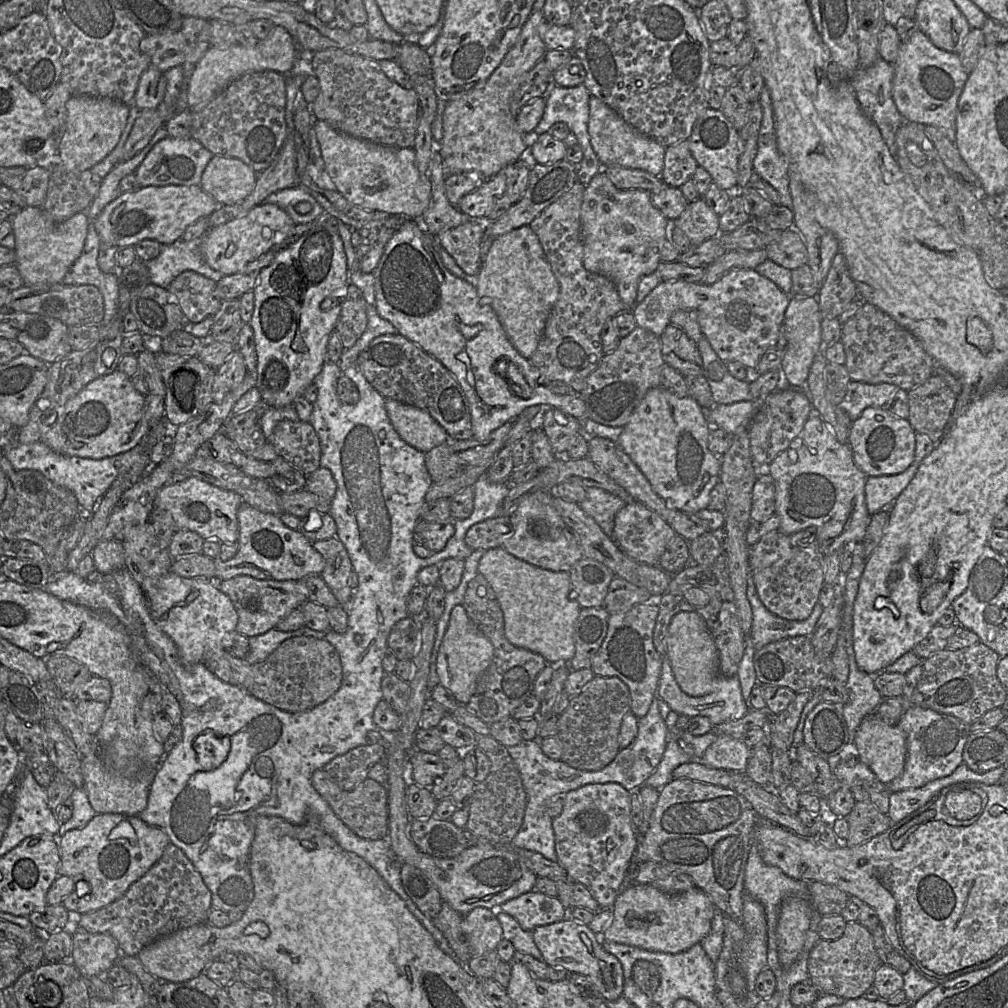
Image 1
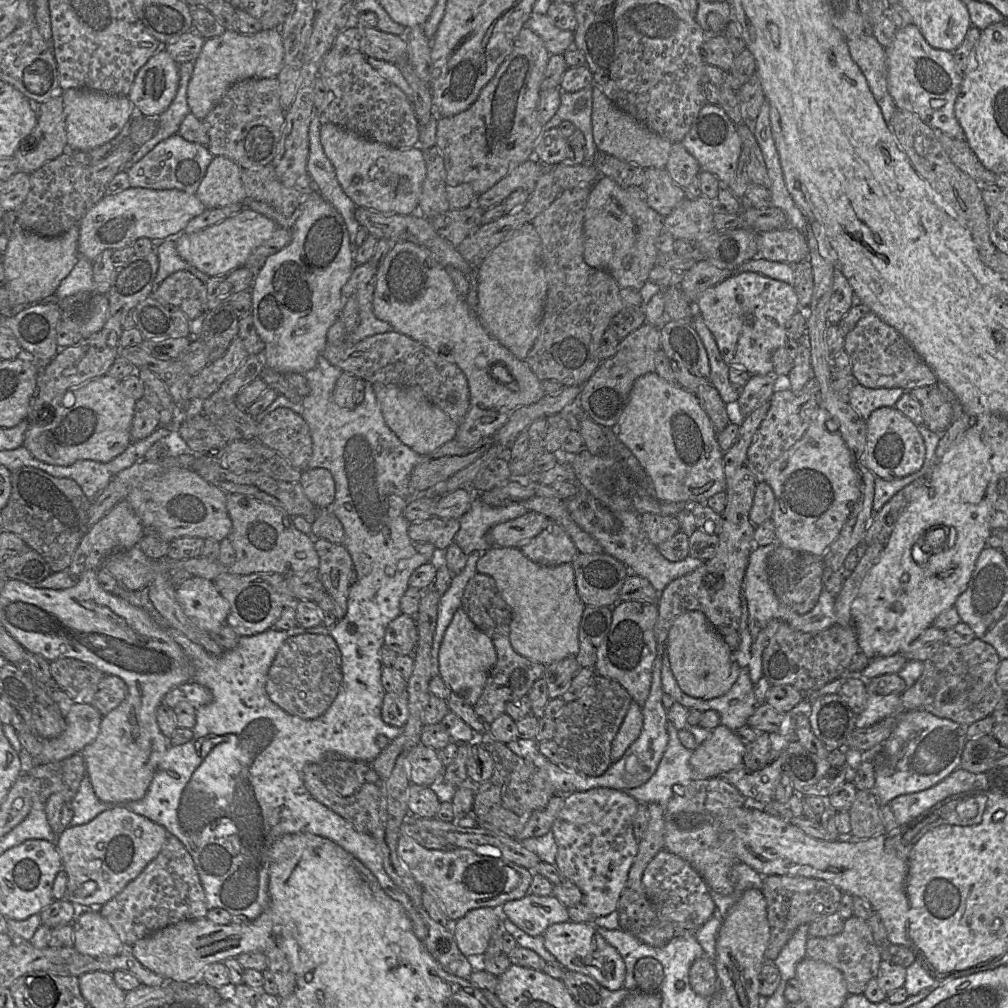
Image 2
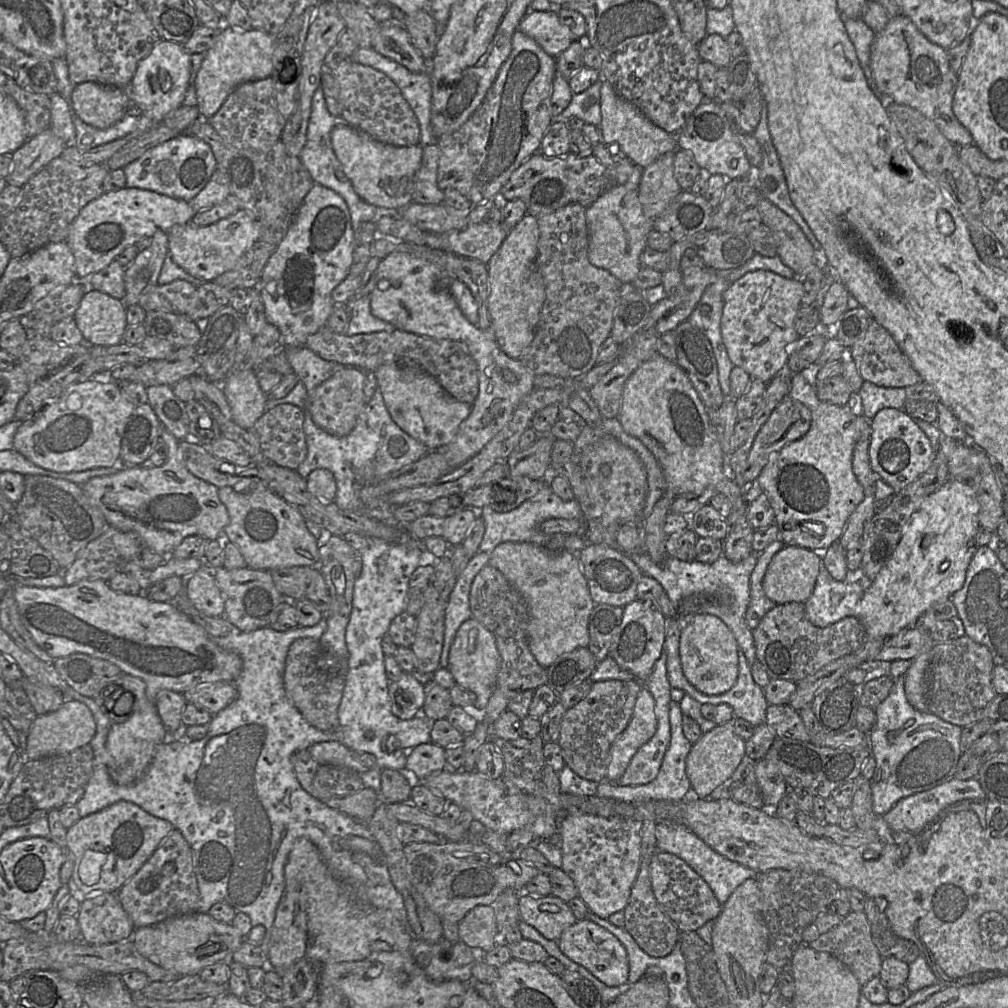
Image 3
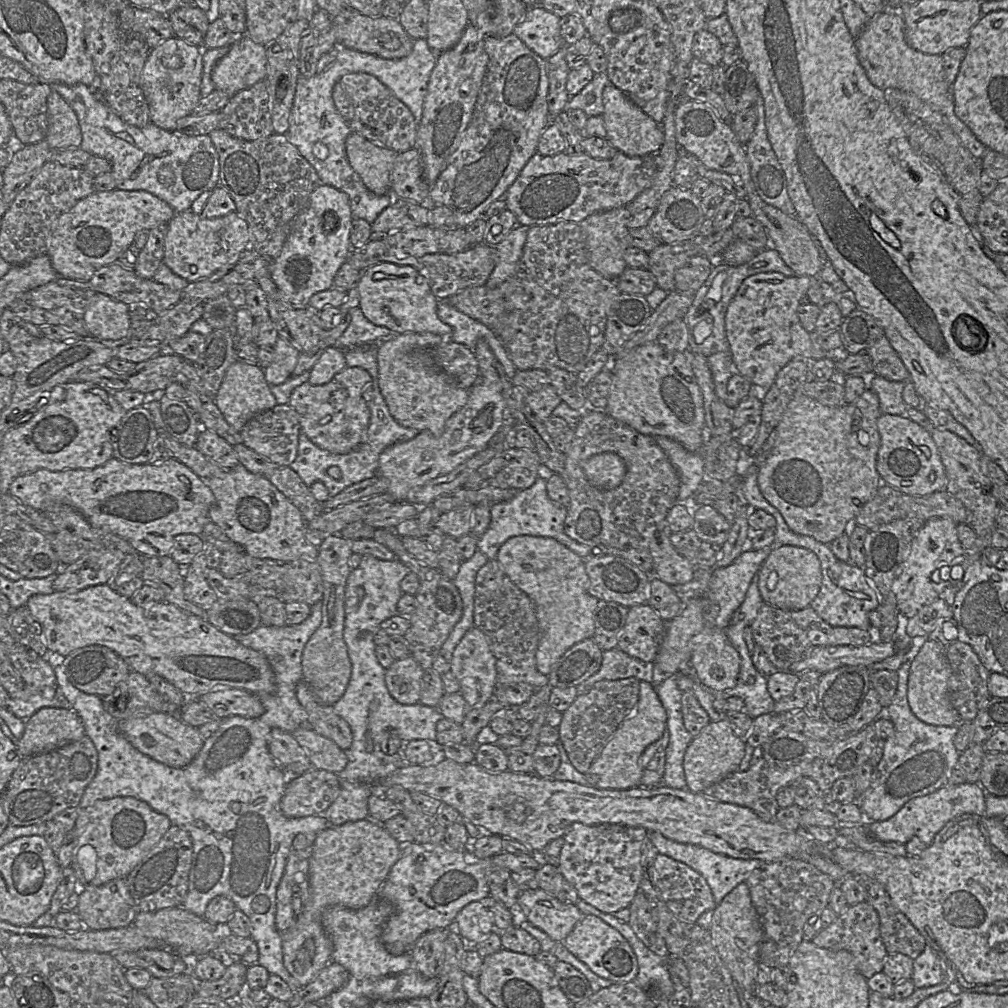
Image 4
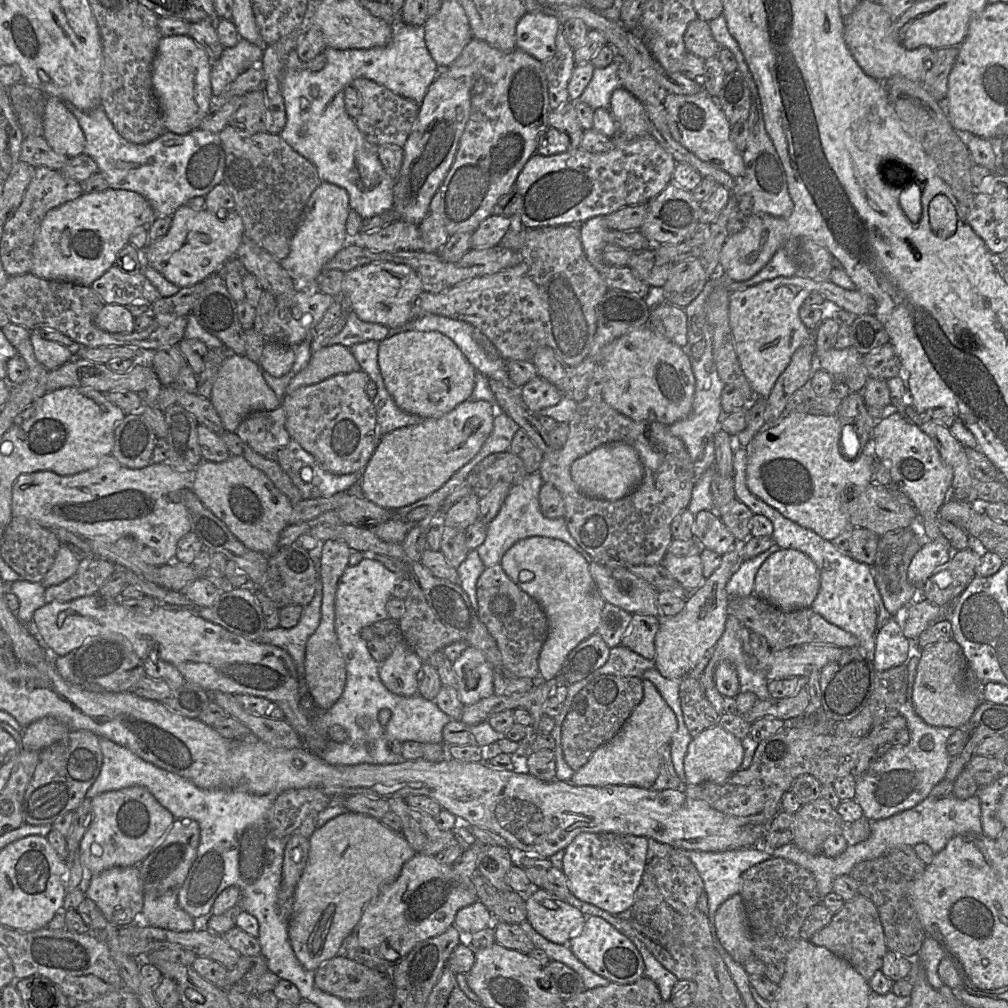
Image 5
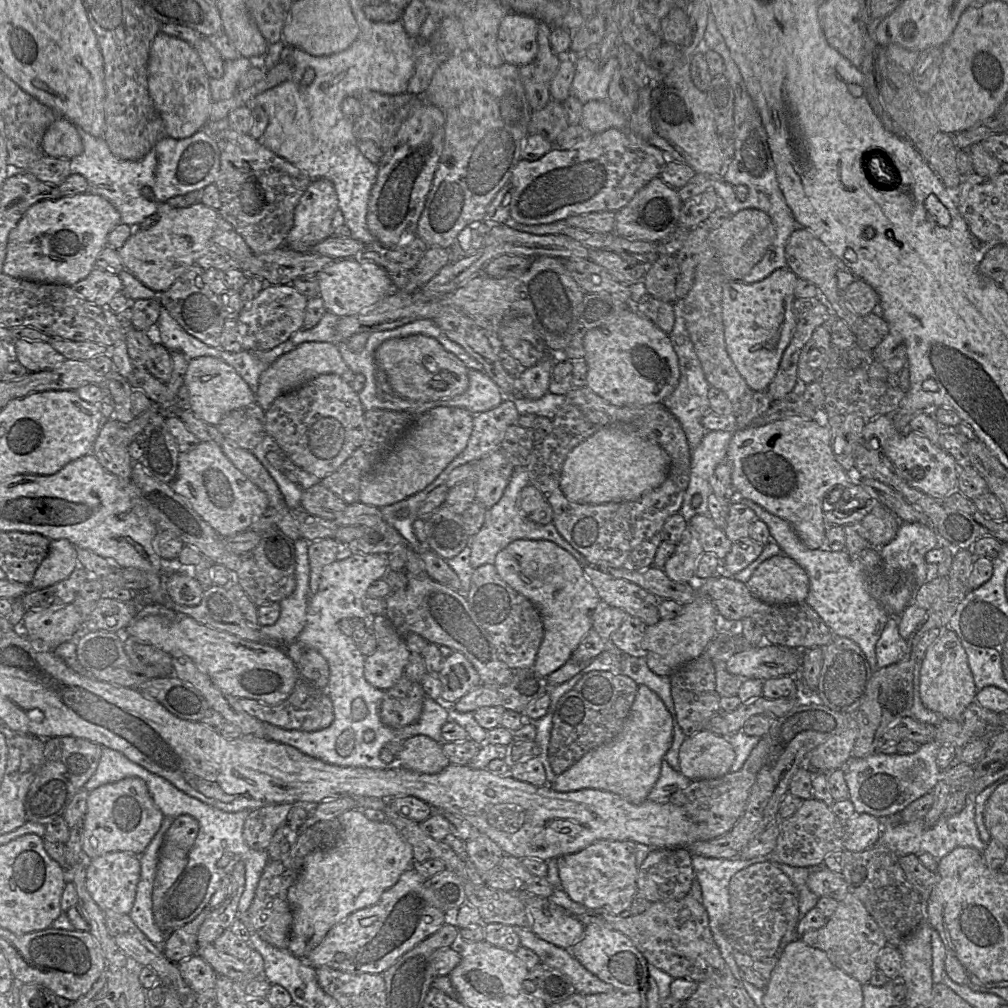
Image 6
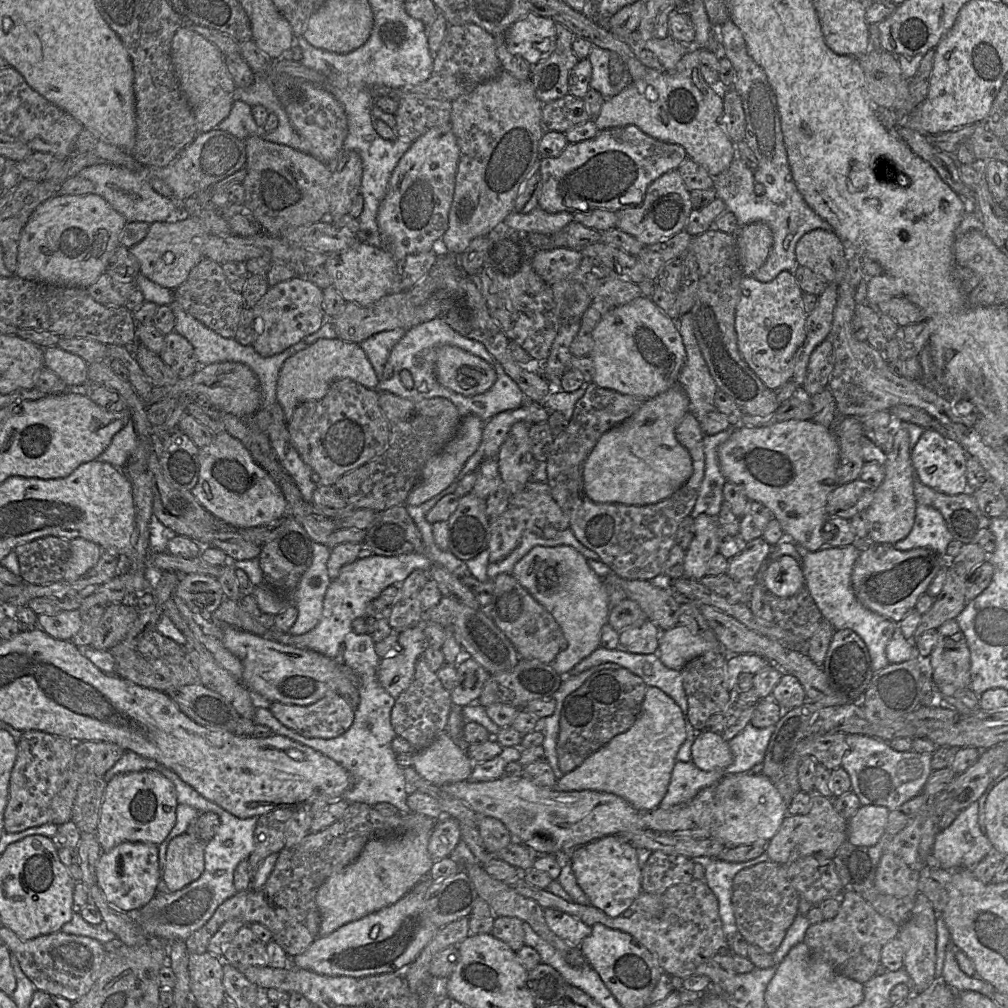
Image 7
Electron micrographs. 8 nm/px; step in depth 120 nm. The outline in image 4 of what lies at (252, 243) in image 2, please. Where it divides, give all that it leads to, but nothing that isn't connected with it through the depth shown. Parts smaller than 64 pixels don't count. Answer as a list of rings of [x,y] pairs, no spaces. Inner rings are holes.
[[[187,210],[175,214],[168,222],[163,263],[190,283],[212,275],[242,250],[251,247],[250,244],[248,224],[237,211],[219,218],[208,219]]]

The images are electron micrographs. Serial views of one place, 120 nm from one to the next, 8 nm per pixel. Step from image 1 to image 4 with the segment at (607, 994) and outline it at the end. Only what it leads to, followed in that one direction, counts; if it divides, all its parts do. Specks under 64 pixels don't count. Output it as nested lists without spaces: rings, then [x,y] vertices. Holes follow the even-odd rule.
[[[583,915],[563,941],[564,946],[596,975],[614,983],[633,981],[638,973],[637,957],[628,941],[613,927],[594,915]]]

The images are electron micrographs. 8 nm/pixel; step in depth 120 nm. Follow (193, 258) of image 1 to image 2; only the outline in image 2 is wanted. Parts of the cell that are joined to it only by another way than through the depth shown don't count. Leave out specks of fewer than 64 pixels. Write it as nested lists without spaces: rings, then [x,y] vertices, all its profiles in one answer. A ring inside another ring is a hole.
[[[168,238],[163,242],[157,242],[156,251],[159,258],[159,268],[154,280],[154,290],[169,276],[178,271],[188,271],[207,283],[210,277],[186,262],[177,252],[176,238]]]

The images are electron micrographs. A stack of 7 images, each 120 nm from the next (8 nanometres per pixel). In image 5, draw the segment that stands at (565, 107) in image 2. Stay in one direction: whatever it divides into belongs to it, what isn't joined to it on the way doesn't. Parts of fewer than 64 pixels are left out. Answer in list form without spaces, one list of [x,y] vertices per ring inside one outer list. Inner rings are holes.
[[[617,58],[605,68],[595,68],[593,76],[579,101],[586,103],[593,110],[609,109],[613,92],[621,88],[618,77]]]

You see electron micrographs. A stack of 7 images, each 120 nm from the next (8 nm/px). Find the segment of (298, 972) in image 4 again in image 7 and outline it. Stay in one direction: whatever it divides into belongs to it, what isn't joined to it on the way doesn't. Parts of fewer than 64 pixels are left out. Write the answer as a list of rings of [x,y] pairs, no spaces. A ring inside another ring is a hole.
[[[429,817],[420,818],[418,825],[399,838],[377,838],[368,841],[354,862],[327,878],[316,894],[316,904],[321,915],[319,937],[327,936],[346,923],[359,920],[396,903],[418,882],[428,877],[434,862],[428,852],[428,838],[435,821]]]

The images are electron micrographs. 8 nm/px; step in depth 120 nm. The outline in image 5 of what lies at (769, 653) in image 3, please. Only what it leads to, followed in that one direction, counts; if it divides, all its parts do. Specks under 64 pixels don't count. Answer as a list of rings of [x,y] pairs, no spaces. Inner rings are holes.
[[[752,594],[747,597],[729,598],[729,614],[738,618],[750,631],[764,636],[770,650],[783,650],[800,644],[828,644],[840,648],[858,647],[858,639],[854,635],[829,623],[812,608],[783,611]]]

